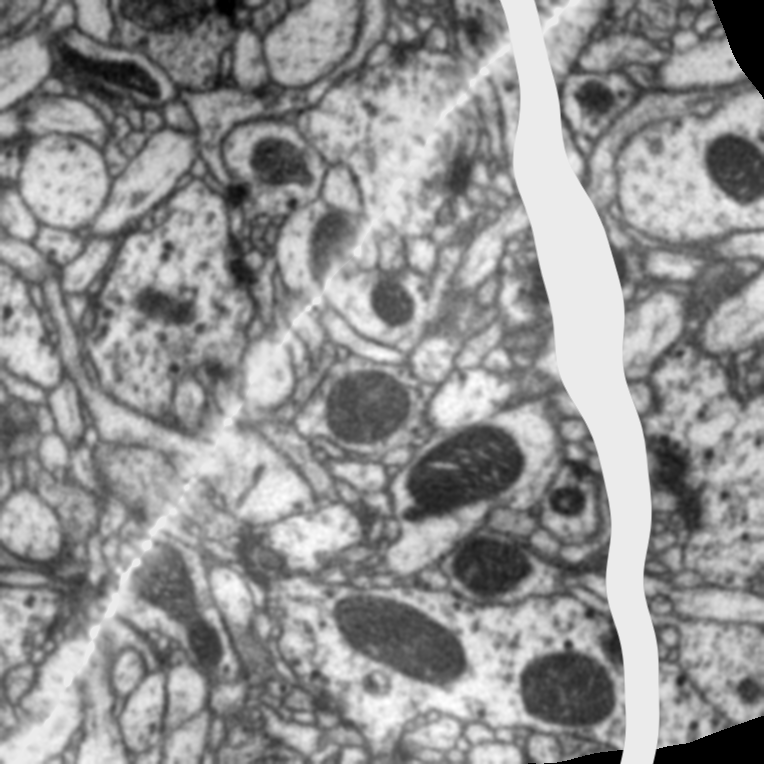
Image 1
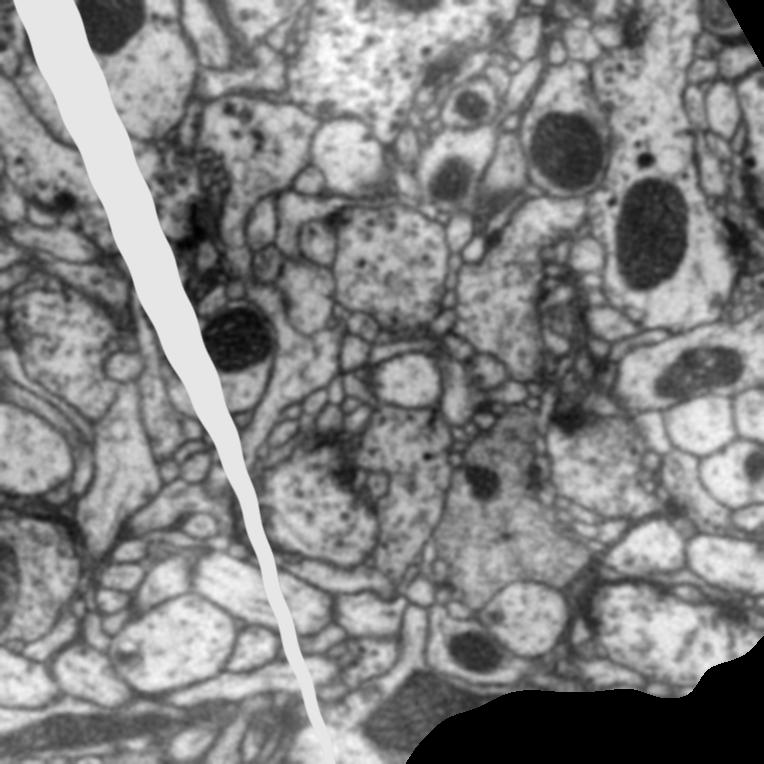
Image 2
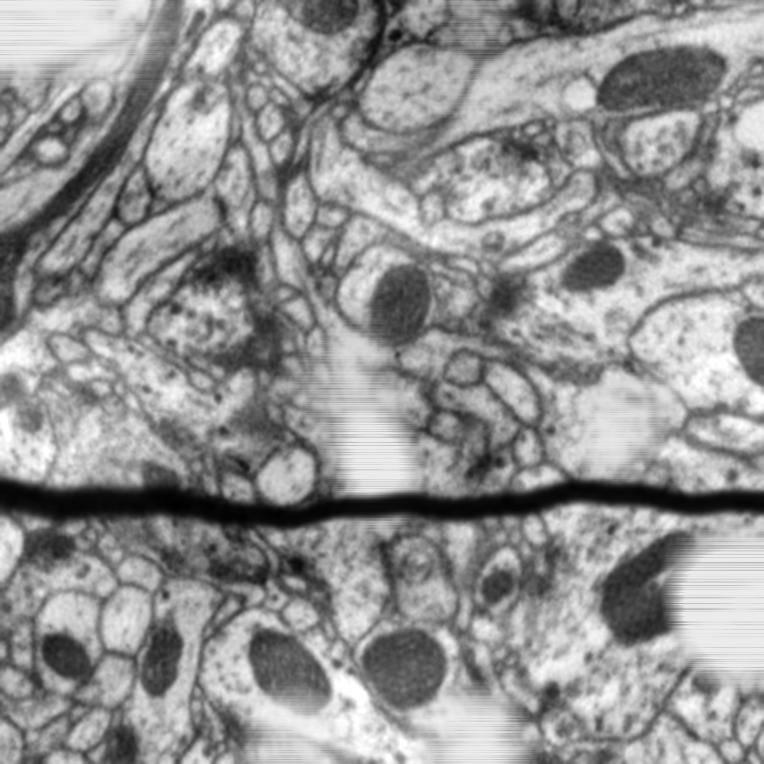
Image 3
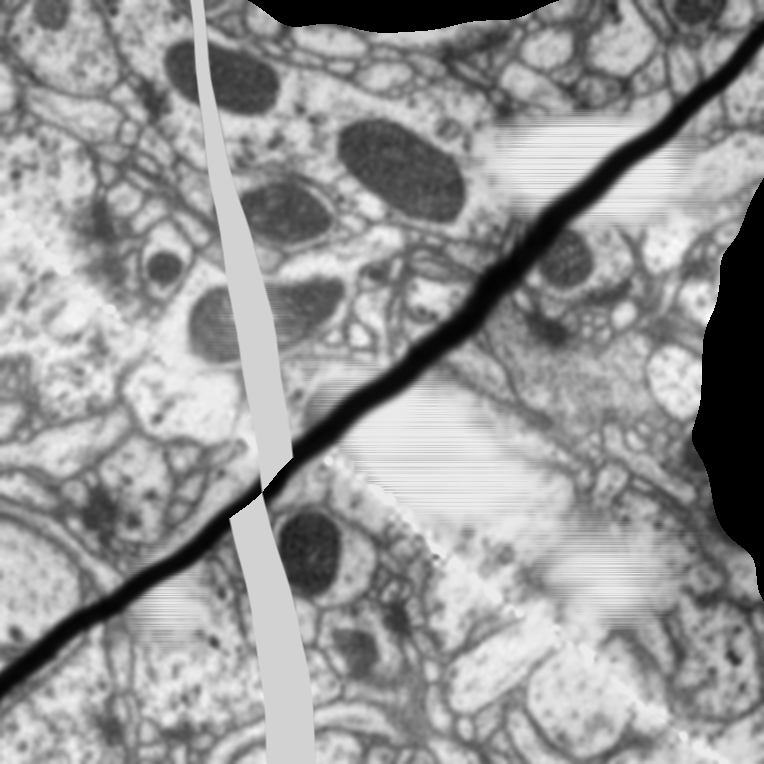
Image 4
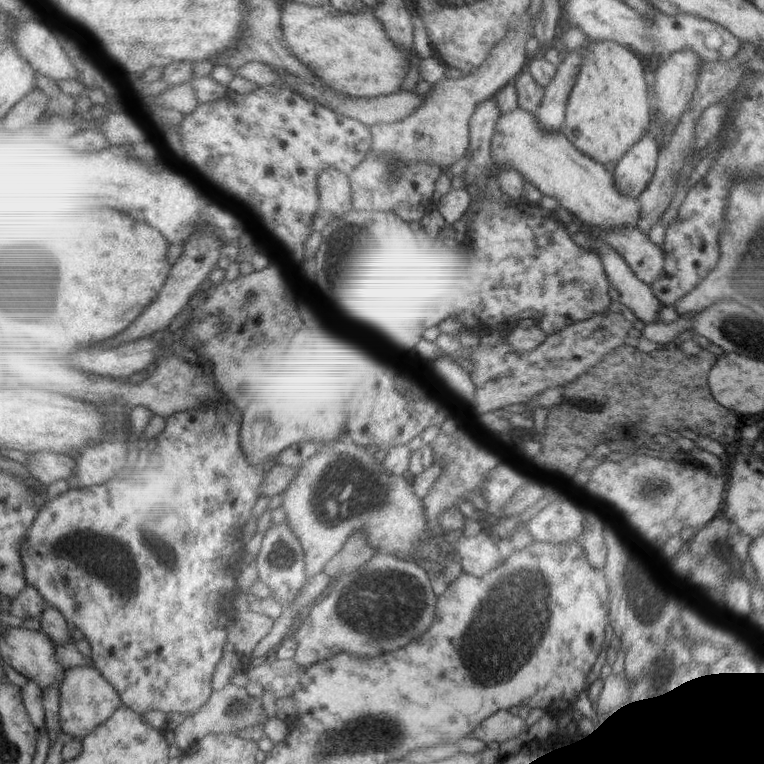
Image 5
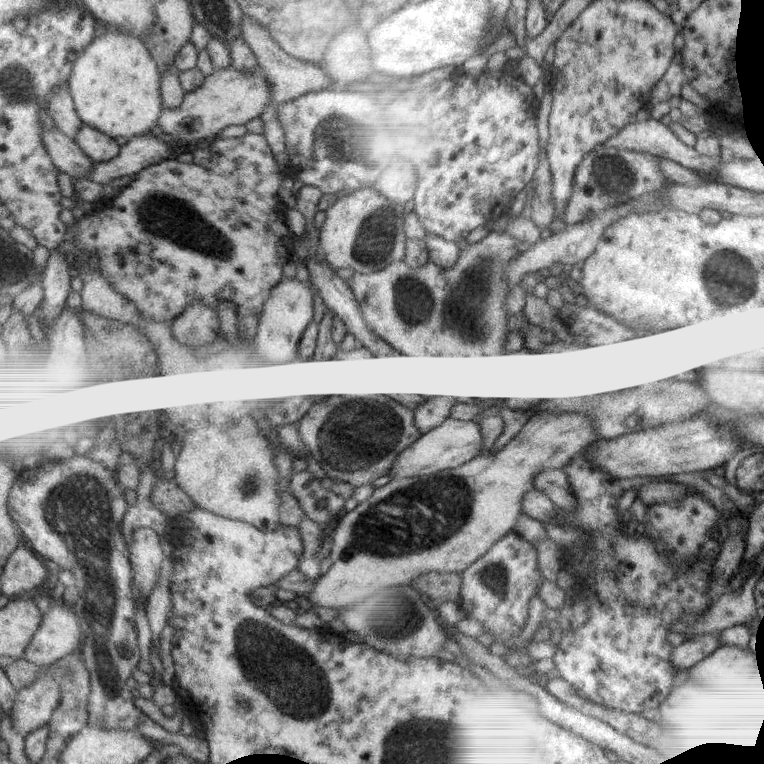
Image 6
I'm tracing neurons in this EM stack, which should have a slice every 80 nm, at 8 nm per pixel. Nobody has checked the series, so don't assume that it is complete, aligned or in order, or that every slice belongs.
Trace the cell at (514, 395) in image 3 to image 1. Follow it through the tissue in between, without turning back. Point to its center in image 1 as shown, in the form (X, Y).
(422, 256)

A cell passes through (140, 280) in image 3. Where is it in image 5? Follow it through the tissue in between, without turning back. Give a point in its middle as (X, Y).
(587, 192)

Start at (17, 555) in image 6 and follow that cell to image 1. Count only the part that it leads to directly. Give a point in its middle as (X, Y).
(129, 670)

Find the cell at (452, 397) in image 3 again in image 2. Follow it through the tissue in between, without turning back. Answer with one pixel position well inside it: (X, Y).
(294, 209)

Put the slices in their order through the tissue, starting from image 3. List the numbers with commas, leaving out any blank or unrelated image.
3, 2, 5, 4, 1, 6

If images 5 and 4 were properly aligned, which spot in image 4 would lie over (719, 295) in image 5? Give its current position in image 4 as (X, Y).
(686, 496)

